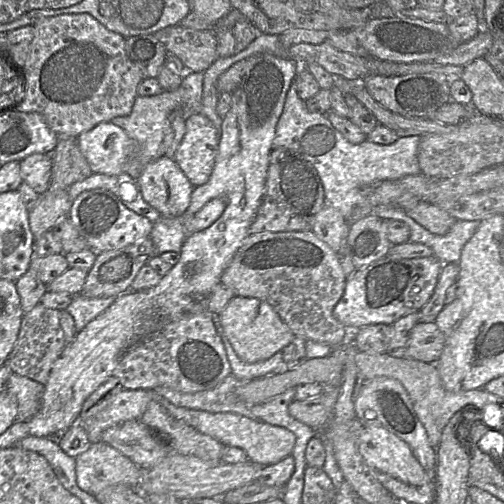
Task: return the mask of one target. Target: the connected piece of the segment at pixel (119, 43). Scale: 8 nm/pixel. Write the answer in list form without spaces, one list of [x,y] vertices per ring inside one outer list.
[[[63,14],[55,17],[47,17],[39,19],[34,23],[34,37],[30,44],[28,57],[24,65],[18,66],[19,74],[23,83],[24,95],[22,99],[15,105],[13,111],[24,113],[36,112],[42,115],[49,128],[58,135],[58,137],[77,138],[82,132],[90,130],[94,126],[102,122],[109,122],[115,117],[128,116],[131,113],[134,100],[137,96],[139,84],[144,79],[140,69],[135,66],[127,57],[125,52],[125,38],[121,35],[111,32],[101,25],[89,14]]]

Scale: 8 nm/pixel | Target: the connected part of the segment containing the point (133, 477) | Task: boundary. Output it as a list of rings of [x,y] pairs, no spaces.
[[[104,442],[91,443],[75,458],[78,487],[95,496],[113,485],[137,489],[140,483],[140,468],[128,457]]]

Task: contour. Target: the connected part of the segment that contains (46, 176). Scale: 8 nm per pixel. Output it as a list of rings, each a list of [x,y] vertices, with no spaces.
[[[31,154],[20,163],[20,175],[24,183],[36,193],[45,193],[51,181],[52,162],[47,154]]]

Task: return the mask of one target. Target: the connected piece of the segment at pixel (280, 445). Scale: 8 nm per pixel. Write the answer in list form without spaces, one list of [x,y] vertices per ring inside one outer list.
[[[165,399],[158,400],[163,408],[180,420],[183,420],[198,431],[218,440],[223,445],[242,449],[248,459],[259,466],[267,466],[284,459],[291,454],[295,436],[285,428],[273,426],[261,420],[254,420],[233,412],[211,413],[176,406]]]

